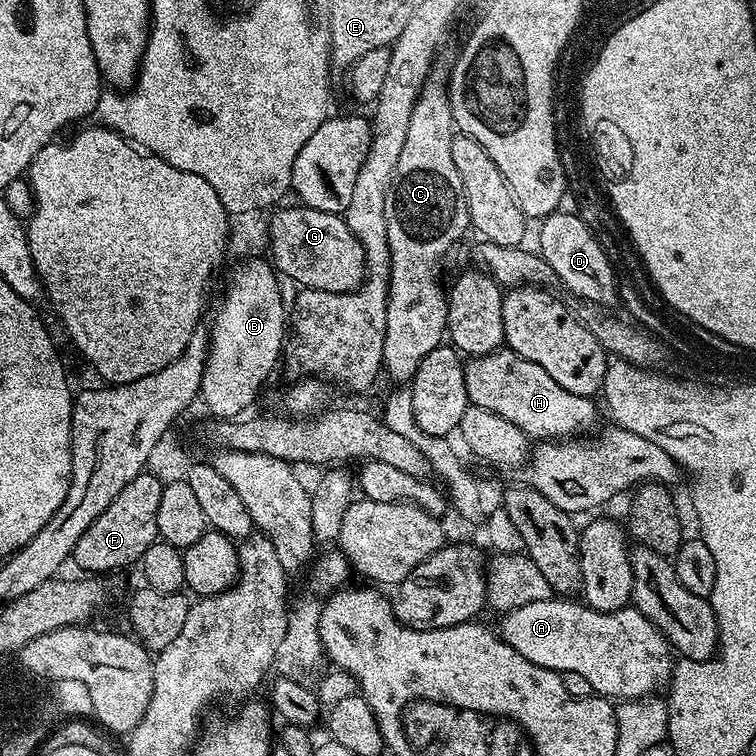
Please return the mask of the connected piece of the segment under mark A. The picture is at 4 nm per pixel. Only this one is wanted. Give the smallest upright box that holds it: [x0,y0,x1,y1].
[498,598,674,702]

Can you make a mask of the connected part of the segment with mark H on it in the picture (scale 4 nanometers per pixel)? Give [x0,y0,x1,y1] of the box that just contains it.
[464,350,597,441]

